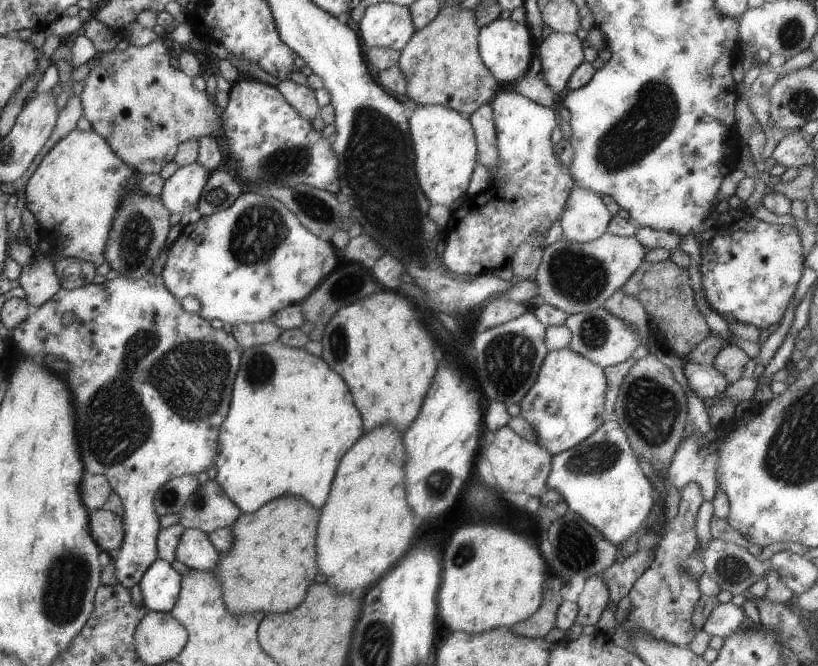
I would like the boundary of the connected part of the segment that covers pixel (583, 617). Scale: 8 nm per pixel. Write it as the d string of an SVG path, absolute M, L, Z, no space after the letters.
M598 574L588 577L577 601L579 613L576 623L583 627L588 624L596 625L608 603L609 588L604 577Z

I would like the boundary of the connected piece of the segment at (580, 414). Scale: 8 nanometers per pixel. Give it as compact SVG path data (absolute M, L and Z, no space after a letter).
M568 347L549 351L536 382L520 399L521 415L537 432L538 444L551 456L568 450L596 432L609 417L605 414L605 369Z

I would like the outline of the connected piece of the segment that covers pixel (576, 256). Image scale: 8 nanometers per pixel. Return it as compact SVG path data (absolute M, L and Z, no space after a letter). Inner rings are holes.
M606 231L587 243L577 243L562 236L560 240L544 247L534 276L539 295L546 304L569 315L590 312L602 307L609 296L628 282L644 260L647 250L634 235L623 237Z

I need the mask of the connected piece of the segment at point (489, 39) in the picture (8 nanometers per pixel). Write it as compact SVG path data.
M498 17L490 24L479 30L479 53L483 63L491 70L498 82L514 82L518 77L528 74L531 61L536 56L537 44L527 24L512 21L512 19L500 19Z

